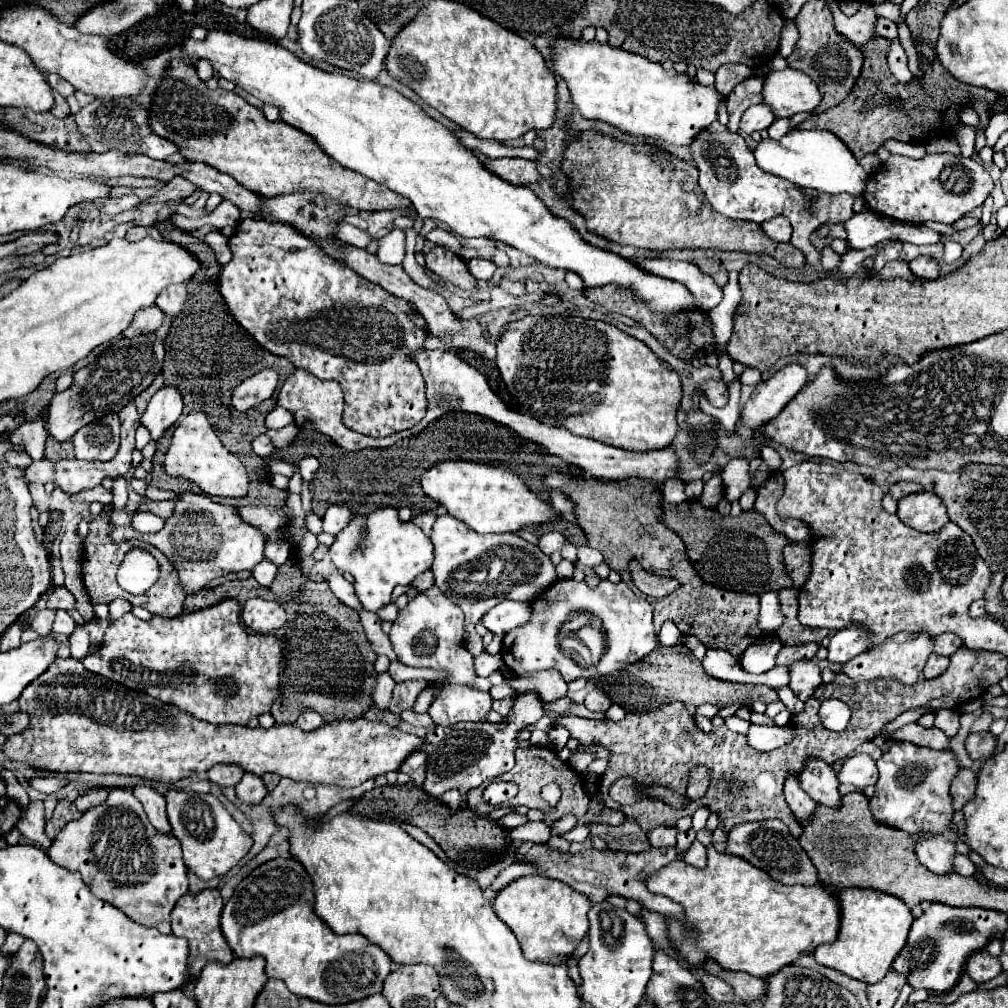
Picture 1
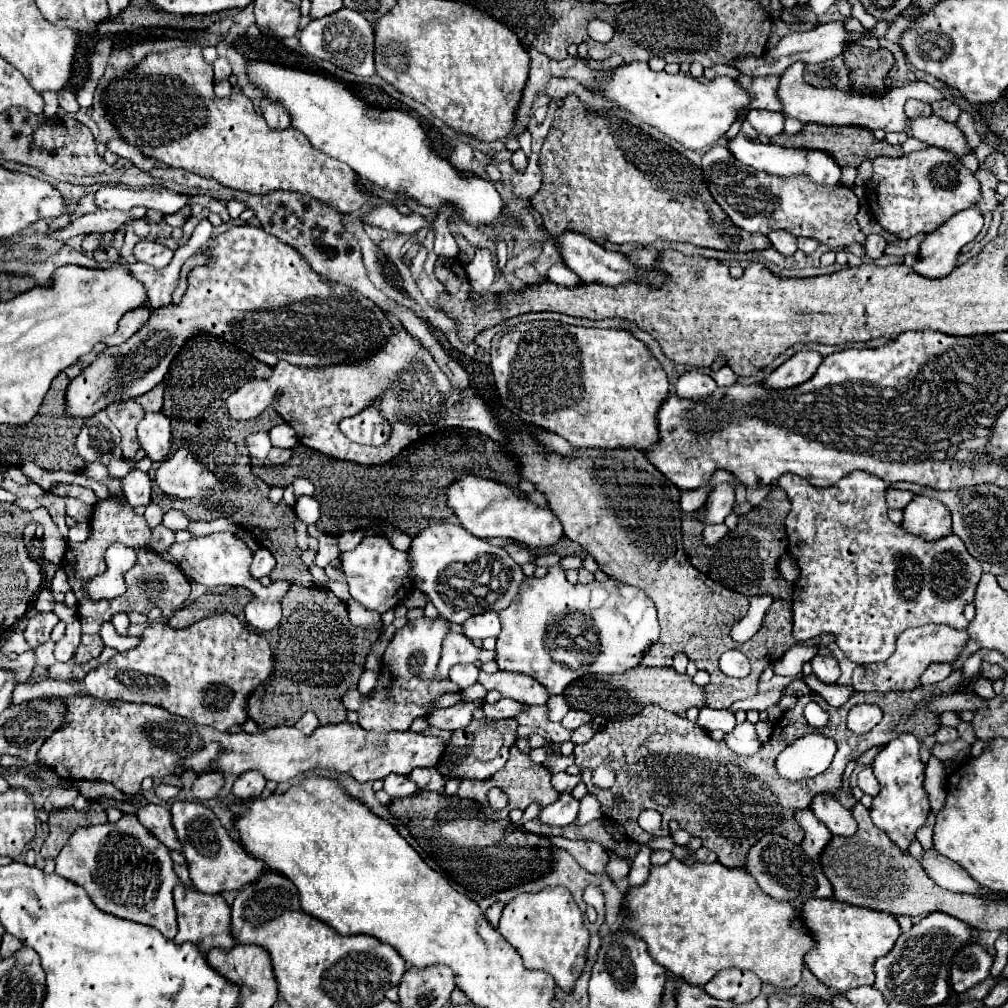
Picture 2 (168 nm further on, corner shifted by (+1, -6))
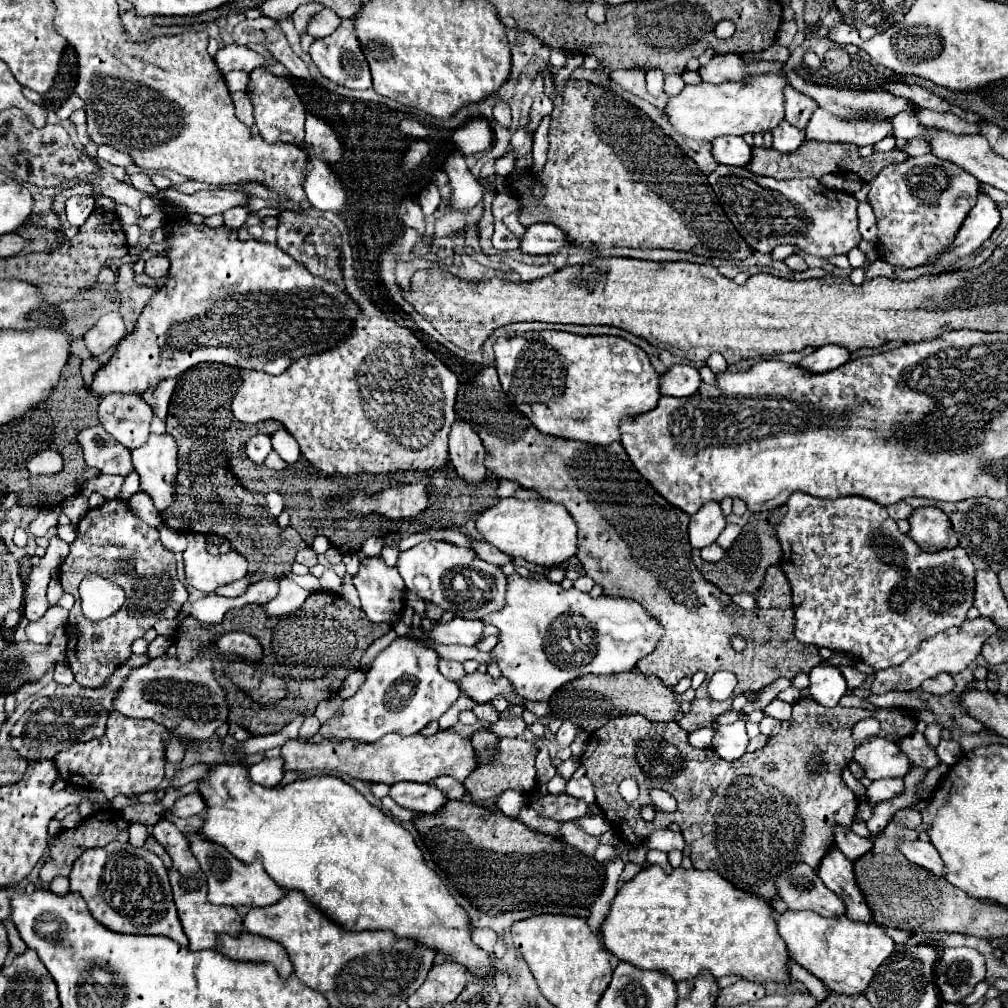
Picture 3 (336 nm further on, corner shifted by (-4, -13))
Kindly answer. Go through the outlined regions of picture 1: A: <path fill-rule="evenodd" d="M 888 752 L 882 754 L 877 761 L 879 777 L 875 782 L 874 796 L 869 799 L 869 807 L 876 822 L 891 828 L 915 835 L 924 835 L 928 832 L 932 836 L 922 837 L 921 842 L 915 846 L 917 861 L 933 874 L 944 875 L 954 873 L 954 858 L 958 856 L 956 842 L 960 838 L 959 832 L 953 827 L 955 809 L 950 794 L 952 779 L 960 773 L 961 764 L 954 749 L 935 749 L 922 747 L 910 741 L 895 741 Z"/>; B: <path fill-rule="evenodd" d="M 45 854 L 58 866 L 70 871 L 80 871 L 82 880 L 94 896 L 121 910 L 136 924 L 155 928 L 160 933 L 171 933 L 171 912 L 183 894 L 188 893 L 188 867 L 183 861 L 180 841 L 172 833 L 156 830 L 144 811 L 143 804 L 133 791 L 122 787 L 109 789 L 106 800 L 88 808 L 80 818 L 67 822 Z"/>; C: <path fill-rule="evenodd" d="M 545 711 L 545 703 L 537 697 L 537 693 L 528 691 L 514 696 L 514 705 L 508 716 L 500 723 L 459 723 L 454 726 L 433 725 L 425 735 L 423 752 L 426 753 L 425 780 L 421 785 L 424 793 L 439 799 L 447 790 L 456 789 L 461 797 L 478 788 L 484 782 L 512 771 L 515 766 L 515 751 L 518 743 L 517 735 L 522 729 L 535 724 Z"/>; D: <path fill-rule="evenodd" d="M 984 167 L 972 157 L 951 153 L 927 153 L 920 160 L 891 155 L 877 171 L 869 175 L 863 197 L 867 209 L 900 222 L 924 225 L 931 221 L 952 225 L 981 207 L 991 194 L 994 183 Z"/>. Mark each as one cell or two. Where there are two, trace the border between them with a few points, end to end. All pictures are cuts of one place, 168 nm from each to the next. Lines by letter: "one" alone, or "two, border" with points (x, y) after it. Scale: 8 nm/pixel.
A: one
B: one
C: one
D: one

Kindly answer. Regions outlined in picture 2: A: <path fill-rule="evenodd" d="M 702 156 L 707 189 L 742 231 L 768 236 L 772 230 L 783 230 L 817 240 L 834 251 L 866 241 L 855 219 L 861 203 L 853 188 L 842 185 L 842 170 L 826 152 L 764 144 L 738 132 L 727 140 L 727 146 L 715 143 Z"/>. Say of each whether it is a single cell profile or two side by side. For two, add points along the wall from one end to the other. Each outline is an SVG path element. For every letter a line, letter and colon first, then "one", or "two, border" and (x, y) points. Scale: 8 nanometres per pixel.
A: two, border (727, 146), (740, 162), (756, 170), (777, 176), (805, 174), (822, 186), (841, 185)

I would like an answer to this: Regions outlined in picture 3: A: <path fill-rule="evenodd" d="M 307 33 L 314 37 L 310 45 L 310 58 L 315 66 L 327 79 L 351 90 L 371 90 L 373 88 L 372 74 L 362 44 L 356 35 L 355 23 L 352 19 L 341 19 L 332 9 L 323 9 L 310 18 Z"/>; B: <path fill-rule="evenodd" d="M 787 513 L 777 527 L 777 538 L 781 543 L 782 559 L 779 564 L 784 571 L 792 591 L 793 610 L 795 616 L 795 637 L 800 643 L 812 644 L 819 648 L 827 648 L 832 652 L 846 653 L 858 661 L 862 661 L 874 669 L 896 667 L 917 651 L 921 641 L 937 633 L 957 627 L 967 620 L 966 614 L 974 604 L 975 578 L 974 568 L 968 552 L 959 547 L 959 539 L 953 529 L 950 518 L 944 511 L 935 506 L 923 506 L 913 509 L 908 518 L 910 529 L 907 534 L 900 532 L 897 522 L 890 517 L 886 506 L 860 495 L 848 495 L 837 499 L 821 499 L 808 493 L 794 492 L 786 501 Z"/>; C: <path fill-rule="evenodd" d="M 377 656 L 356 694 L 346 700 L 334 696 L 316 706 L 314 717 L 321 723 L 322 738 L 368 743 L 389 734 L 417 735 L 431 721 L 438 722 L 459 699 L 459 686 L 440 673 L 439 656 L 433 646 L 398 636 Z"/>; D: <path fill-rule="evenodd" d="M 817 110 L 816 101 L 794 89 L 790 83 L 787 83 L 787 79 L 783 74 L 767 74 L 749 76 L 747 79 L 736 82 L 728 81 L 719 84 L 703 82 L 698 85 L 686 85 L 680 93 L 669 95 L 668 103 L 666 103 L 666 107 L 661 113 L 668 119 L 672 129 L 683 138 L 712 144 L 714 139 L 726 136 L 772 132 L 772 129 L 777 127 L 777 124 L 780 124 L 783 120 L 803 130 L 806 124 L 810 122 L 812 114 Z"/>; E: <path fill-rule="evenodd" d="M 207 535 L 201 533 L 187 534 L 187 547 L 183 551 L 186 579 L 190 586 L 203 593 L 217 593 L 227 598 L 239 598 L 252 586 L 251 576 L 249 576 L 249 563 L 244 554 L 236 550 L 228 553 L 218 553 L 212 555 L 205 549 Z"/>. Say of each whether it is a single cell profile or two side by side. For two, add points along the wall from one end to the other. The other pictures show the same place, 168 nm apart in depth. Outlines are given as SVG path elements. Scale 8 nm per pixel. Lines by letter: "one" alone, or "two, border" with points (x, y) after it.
A: two, border (342, 19), (330, 34), (315, 38)
B: two, border (907, 533), (923, 550), (928, 552), (958, 546)
C: two, border (344, 700), (337, 714), (321, 724)
D: two, border (787, 83), (782, 89), (784, 119)
E: two, border (247, 575), (222, 585), (215, 592)

